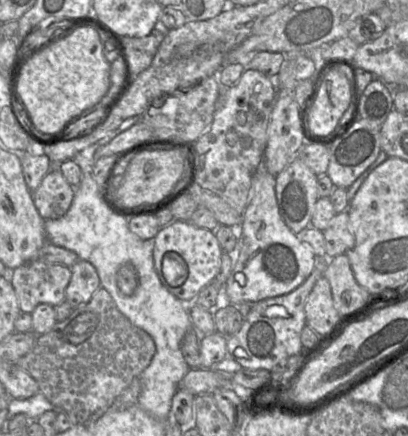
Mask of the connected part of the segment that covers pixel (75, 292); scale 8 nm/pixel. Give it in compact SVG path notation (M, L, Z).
M79 259L71 267L71 278L65 291L65 301L72 309L90 301L101 287L96 268L88 261Z

